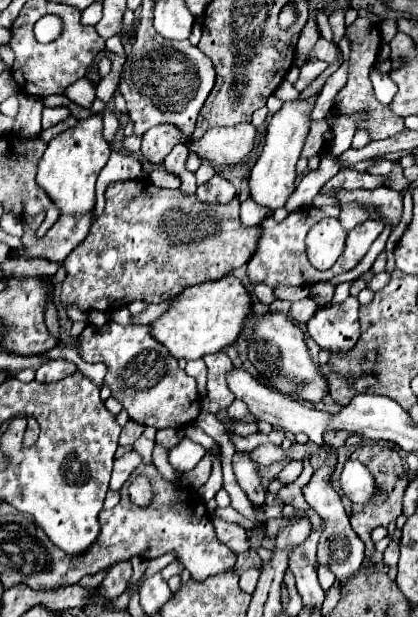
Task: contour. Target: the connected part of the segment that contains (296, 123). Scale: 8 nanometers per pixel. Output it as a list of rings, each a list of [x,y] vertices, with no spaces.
[[[312,95],[308,99],[296,99],[296,101],[286,101],[270,119],[268,123],[268,133],[266,133],[266,143],[264,151],[258,157],[256,165],[252,167],[250,175],[250,195],[258,205],[278,209],[284,207],[286,199],[294,191],[294,179],[296,179],[296,163],[300,159],[300,153],[304,149],[308,131],[310,131],[310,113],[316,105],[318,95]]]

